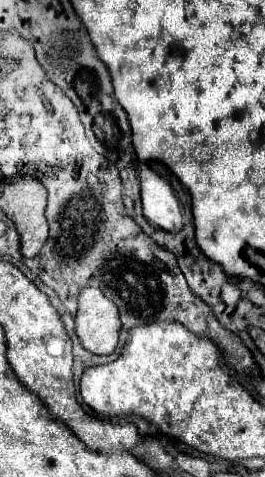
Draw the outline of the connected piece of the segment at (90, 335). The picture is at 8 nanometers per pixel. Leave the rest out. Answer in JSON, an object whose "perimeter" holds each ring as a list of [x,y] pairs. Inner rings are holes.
{"perimeter":[[[85,287],[79,295],[75,333],[81,345],[95,355],[111,355],[119,343],[119,311],[99,287]]]}

